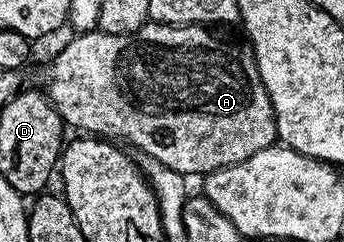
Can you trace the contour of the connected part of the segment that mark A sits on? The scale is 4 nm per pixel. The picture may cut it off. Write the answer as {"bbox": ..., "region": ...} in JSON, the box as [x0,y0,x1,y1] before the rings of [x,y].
{"bbox":[42,21,276,177],"region":[[[148,21],[141,29],[137,29],[128,35],[110,35],[98,29],[84,31],[76,34],[76,39],[71,39],[59,51],[59,56],[52,61],[51,67],[43,71],[42,90],[45,92],[51,104],[57,109],[64,124],[68,128],[76,127],[76,132],[86,133],[91,137],[110,137],[115,141],[122,141],[124,144],[132,143],[137,152],[156,158],[161,164],[177,173],[192,177],[206,177],[213,171],[220,171],[222,167],[232,167],[249,157],[253,153],[261,153],[261,149],[272,146],[276,142],[275,133],[275,110],[271,104],[269,93],[259,76],[259,70],[255,67],[255,60],[250,54],[240,55],[235,47],[227,43],[221,43],[210,35],[208,28],[203,25],[193,27],[172,27],[169,23],[152,23]]]}

